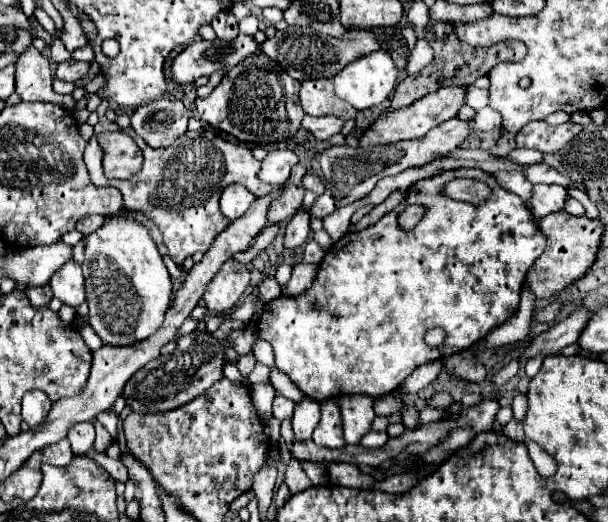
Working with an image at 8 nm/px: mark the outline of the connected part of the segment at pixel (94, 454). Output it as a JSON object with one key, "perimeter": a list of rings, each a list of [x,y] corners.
{"perimeter":[[[91,448],[84,455],[94,459],[98,465],[106,469],[115,481],[123,482],[124,484],[127,482],[128,470],[121,461],[109,458],[105,453],[96,451],[94,448]]]}

